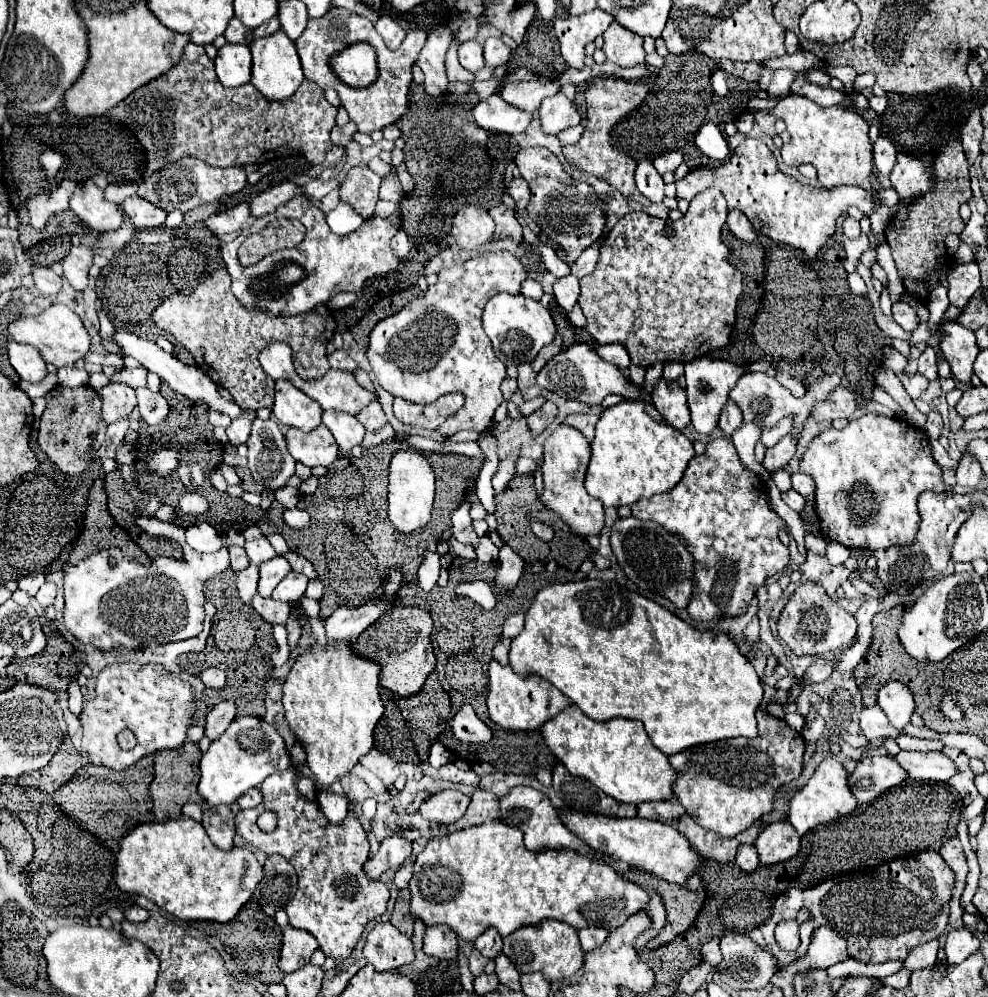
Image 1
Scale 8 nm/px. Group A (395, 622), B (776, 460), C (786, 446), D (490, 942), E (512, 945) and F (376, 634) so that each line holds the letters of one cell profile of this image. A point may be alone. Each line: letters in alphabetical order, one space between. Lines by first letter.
A F
B C
D
E

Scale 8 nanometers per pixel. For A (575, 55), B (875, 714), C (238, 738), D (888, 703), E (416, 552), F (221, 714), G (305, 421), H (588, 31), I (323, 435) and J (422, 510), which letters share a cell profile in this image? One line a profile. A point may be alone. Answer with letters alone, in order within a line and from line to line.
A H
B
C
D
E
F
G
I
J

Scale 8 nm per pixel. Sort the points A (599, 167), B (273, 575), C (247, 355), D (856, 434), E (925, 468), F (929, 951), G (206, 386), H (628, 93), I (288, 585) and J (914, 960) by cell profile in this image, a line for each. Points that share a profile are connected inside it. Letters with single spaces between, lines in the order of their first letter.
A H
B
C
D E
F J
G
I

